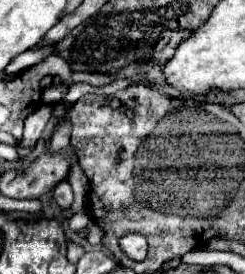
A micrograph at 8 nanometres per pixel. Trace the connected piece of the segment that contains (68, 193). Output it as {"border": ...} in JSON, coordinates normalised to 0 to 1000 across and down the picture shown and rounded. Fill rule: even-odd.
{"border":[[[249,657],[224,686],[216,686],[216,723],[249,763],[269,763],[298,741],[298,693],[282,679],[273,657]]]}

